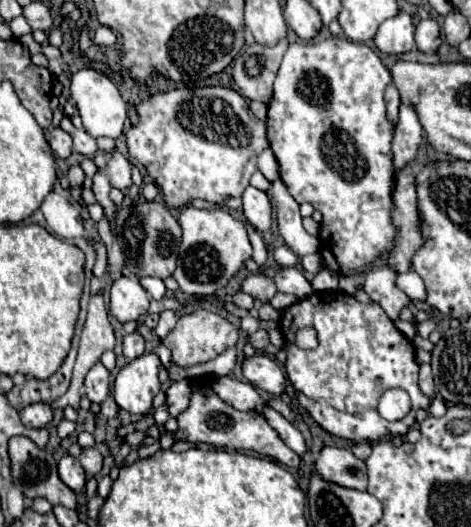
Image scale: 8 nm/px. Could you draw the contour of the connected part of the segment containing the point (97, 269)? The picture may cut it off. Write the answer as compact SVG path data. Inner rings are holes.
M90 240L90 242L97 253L97 259L93 268L93 275L100 278L107 270L106 247L101 241Z

